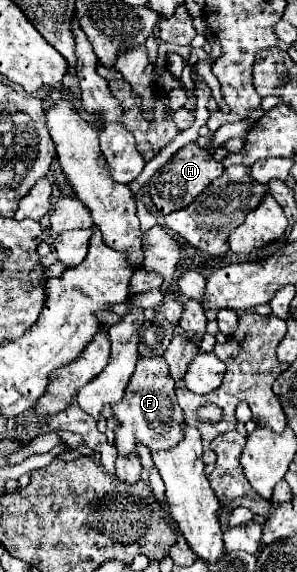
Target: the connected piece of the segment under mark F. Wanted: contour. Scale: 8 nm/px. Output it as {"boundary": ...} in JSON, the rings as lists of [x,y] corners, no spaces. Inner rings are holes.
{"boundary":[[[162,356],[156,358],[140,358],[136,364],[136,370],[128,382],[126,394],[120,404],[112,408],[114,418],[118,420],[116,426],[116,450],[120,456],[138,454],[138,444],[144,444],[150,448],[150,452],[156,450],[168,450],[174,448],[180,438],[184,438],[184,414],[180,410],[180,404],[176,400],[174,392],[174,380],[168,374],[168,366]]]}

